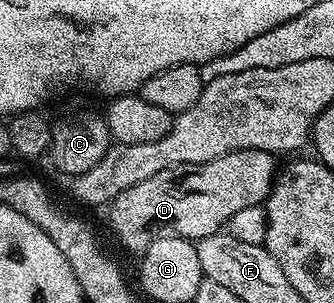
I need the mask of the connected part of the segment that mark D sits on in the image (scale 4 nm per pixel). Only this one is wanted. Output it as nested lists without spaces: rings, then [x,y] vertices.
[[[234,151],[225,157],[217,157],[213,161],[205,161],[197,165],[177,165],[169,169],[161,169],[161,173],[153,173],[141,185],[133,185],[133,189],[125,189],[110,204],[111,227],[119,238],[119,243],[127,251],[142,253],[153,241],[165,237],[177,237],[198,241],[222,232],[230,224],[232,217],[241,213],[241,209],[258,207],[266,200],[275,183],[277,166],[276,156],[269,151]]]

